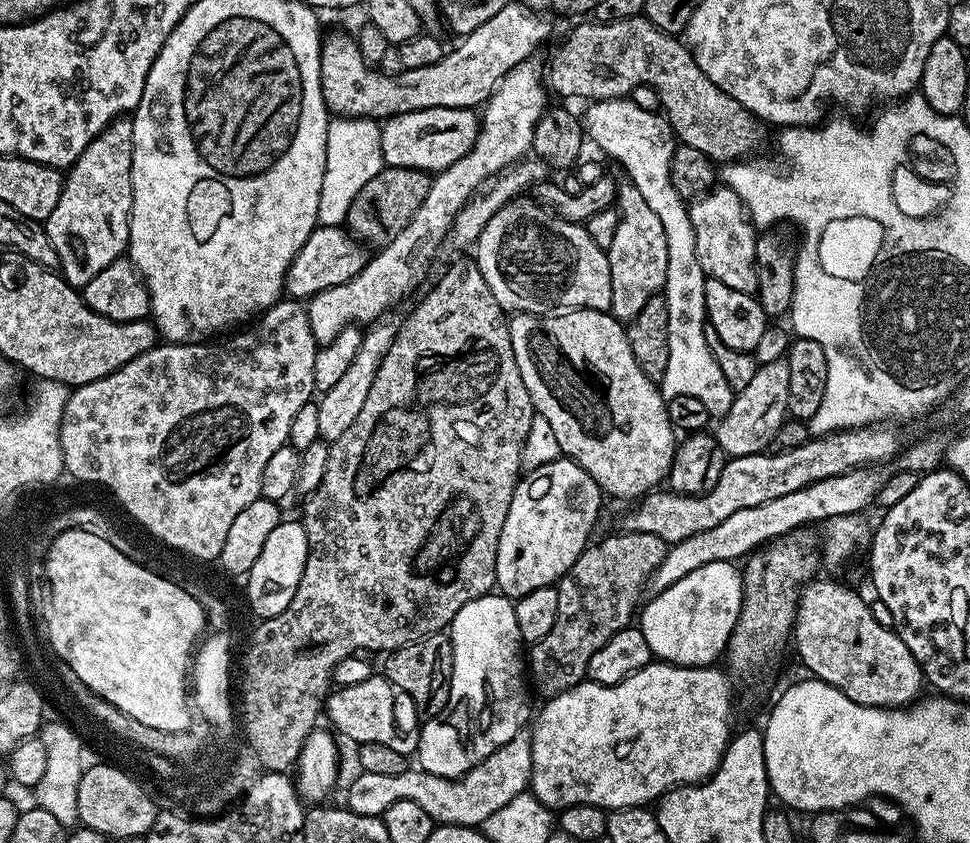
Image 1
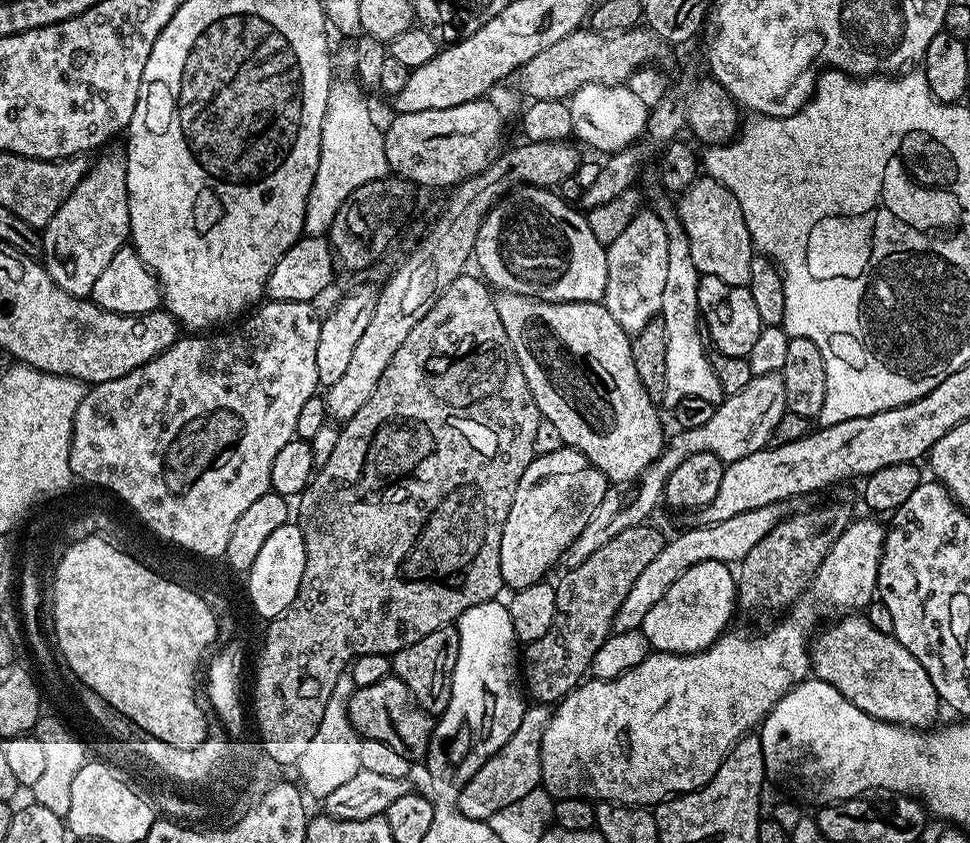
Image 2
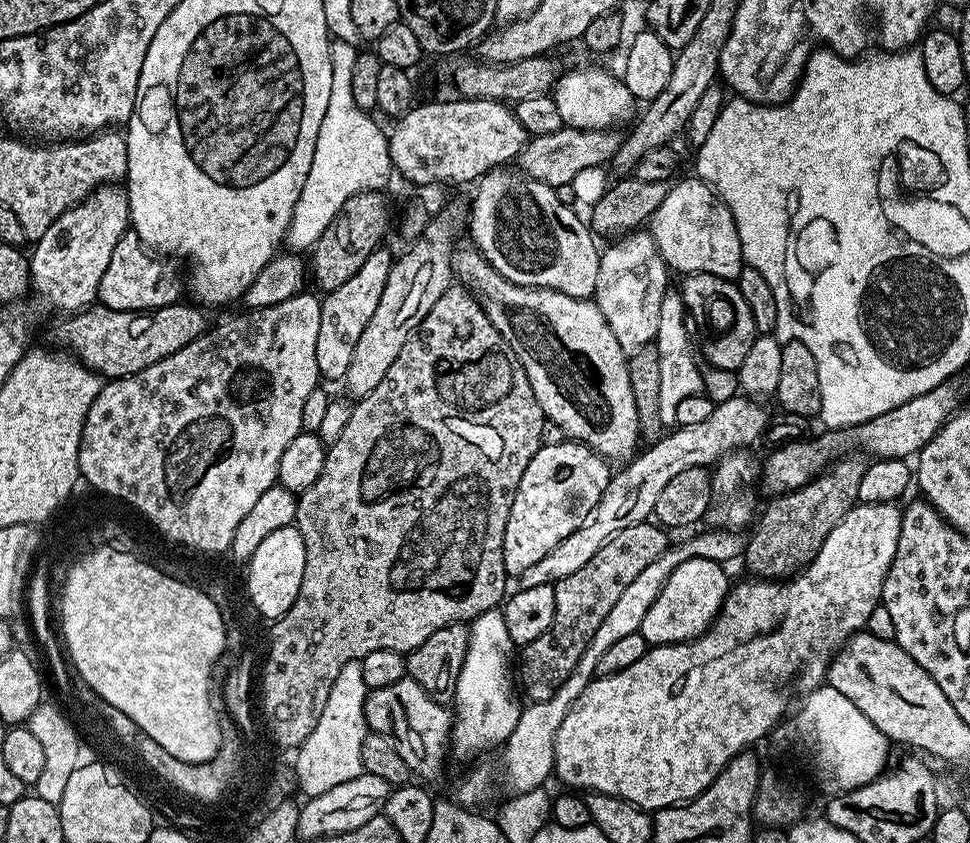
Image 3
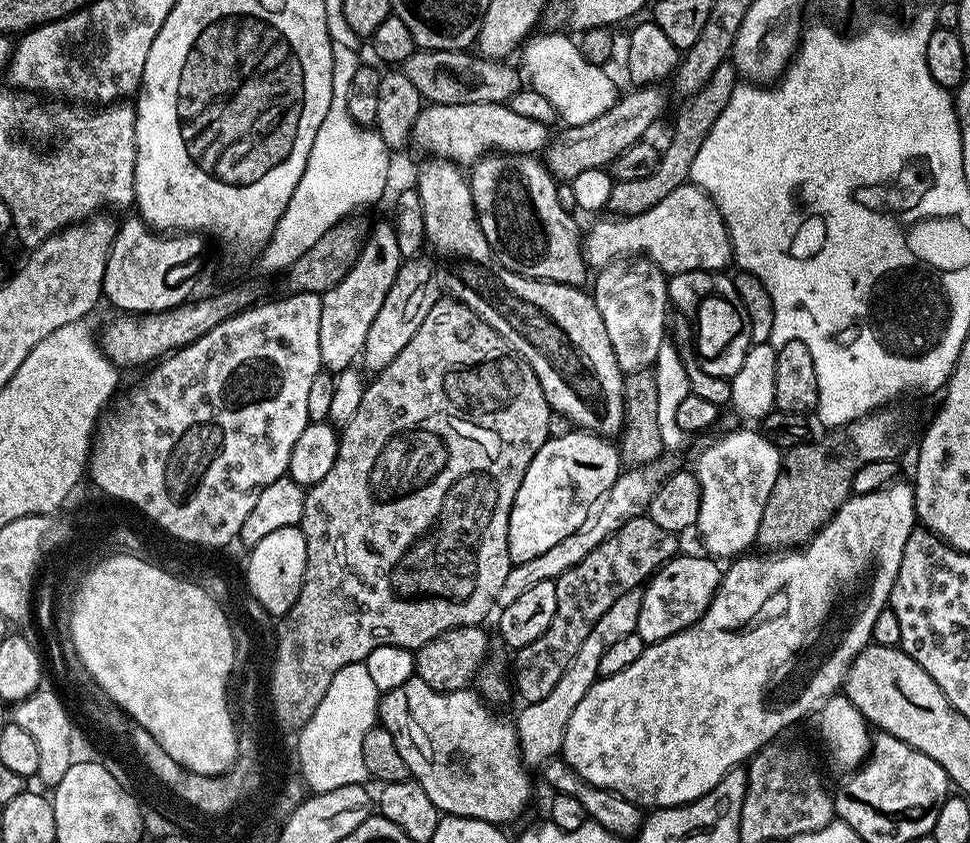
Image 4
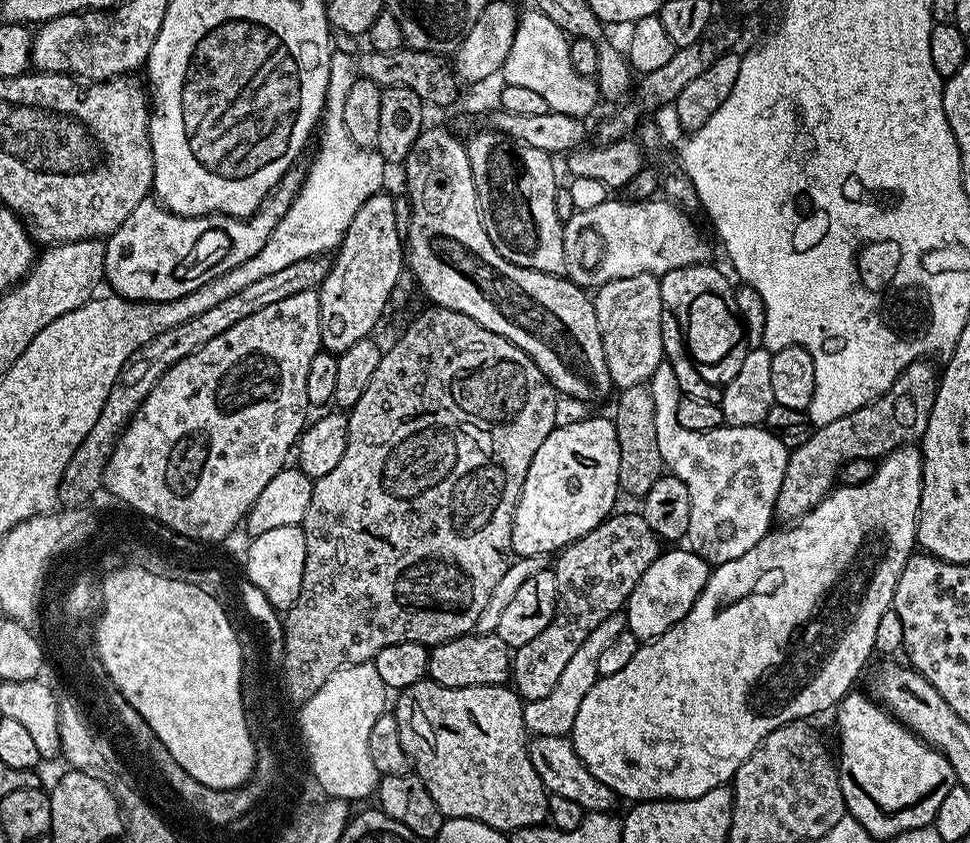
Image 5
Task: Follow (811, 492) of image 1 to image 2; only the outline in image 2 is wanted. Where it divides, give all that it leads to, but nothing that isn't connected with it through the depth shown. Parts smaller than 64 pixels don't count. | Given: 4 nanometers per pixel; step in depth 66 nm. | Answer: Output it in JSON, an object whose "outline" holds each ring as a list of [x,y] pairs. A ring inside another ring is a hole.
{"outline":[[[771,504],[770,506],[758,506],[754,510],[746,510],[742,514],[734,514],[734,518],[726,518],[726,522],[714,522],[713,524],[696,524],[685,532],[680,532],[676,537],[665,539],[662,550],[658,550],[654,562],[638,574],[634,586],[630,586],[630,594],[618,606],[618,614],[612,623],[613,629],[617,632],[634,632],[643,625],[646,614],[654,610],[654,606],[686,574],[690,566],[698,566],[702,562],[722,562],[729,566],[739,565],[741,560],[778,526],[778,522],[784,519],[786,508],[784,504]]]}

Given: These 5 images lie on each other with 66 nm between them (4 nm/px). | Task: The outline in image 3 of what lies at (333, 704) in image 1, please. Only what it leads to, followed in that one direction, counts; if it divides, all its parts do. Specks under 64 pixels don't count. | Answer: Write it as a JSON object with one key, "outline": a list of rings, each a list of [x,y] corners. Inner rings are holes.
{"outline":[[[405,674],[390,686],[371,689],[365,698],[365,722],[371,731],[394,738],[398,754],[406,758],[406,766],[417,777],[432,780],[444,768],[444,752],[449,751],[452,735],[453,713],[443,703],[434,699],[418,682]]]}

